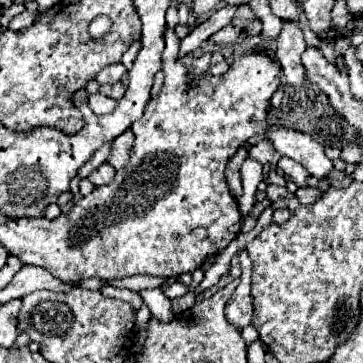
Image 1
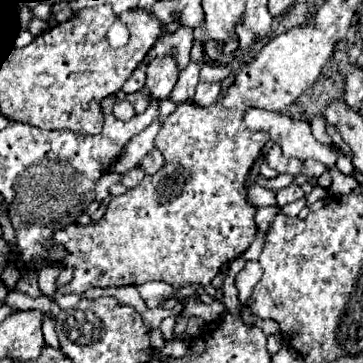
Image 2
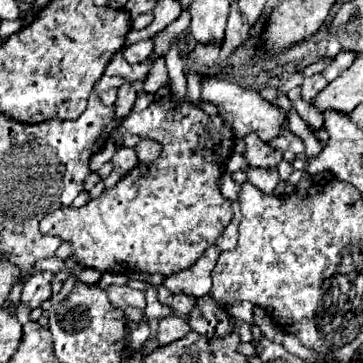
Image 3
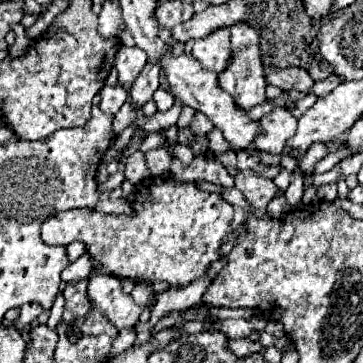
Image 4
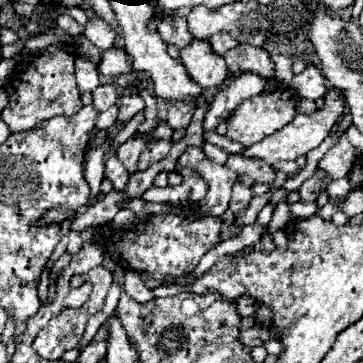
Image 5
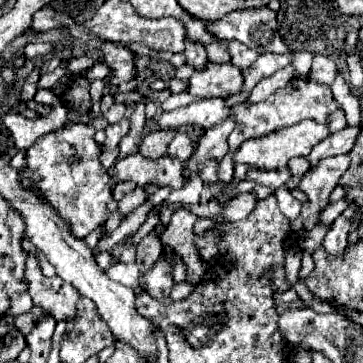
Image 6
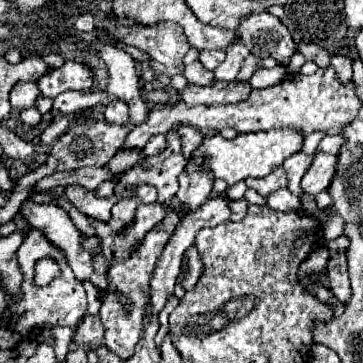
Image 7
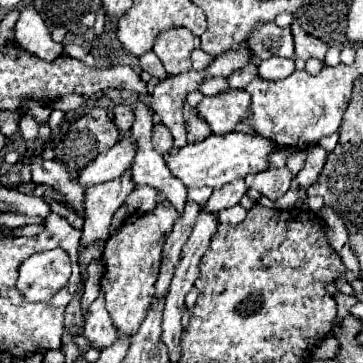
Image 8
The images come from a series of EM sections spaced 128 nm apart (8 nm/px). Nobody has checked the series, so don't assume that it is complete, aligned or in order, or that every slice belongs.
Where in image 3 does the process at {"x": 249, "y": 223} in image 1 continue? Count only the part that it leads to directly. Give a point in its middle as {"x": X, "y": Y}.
{"x": 230, "y": 188}

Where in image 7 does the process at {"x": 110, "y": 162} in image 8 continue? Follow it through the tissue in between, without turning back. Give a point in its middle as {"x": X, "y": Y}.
{"x": 320, "y": 103}

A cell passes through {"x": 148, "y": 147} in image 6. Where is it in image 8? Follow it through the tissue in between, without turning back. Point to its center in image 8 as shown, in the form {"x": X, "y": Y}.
{"x": 162, "y": 142}

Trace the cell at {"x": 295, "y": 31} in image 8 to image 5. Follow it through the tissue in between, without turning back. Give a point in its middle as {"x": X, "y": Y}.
{"x": 309, "y": 83}

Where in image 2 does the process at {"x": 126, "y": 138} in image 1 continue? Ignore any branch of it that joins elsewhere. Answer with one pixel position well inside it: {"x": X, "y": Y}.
{"x": 152, "y": 164}

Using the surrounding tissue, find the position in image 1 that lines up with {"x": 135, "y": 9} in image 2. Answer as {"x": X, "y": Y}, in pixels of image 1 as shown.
{"x": 116, "y": 4}

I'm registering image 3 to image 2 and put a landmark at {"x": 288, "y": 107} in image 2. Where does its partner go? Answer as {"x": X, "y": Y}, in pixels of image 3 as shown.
{"x": 268, "y": 91}

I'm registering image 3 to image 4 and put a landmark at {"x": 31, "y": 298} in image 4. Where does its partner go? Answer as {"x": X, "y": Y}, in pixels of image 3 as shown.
{"x": 32, "y": 290}

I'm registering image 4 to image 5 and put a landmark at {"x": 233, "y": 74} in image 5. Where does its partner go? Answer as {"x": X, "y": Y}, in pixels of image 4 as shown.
{"x": 244, "y": 75}

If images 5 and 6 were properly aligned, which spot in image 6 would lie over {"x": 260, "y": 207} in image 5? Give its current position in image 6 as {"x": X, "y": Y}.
{"x": 275, "y": 207}

